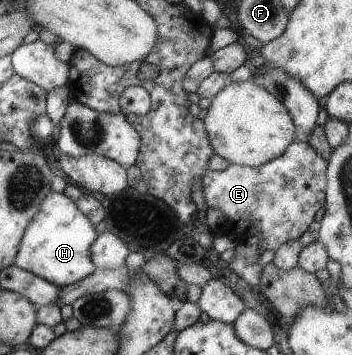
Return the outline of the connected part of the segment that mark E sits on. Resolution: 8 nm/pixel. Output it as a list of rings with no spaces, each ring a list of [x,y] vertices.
[[[293,141],[286,151],[277,158],[258,167],[246,167],[230,164],[225,170],[207,170],[202,178],[202,191],[208,207],[219,209],[226,216],[227,230],[234,231],[239,240],[247,240],[250,236],[262,234],[264,250],[277,250],[280,244],[299,239],[315,220],[319,208],[326,201],[328,178],[328,161],[326,161],[308,141]]]

